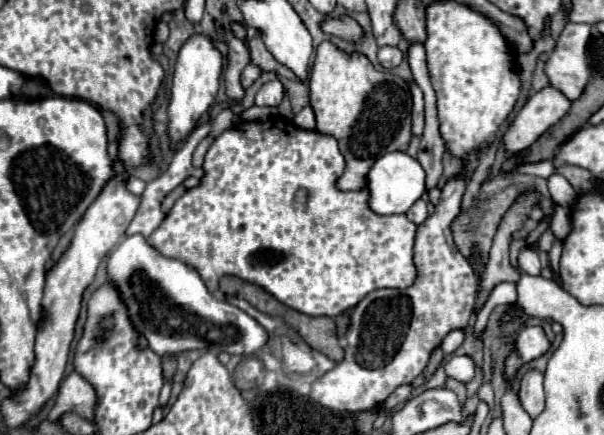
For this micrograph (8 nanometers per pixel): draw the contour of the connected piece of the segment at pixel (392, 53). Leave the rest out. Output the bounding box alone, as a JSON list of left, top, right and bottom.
[377,47,403,69]

